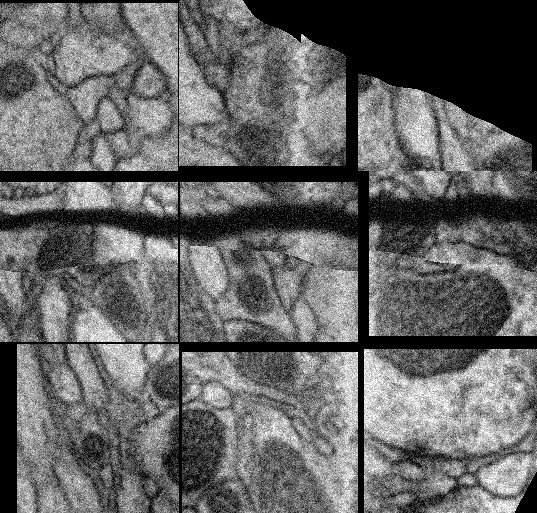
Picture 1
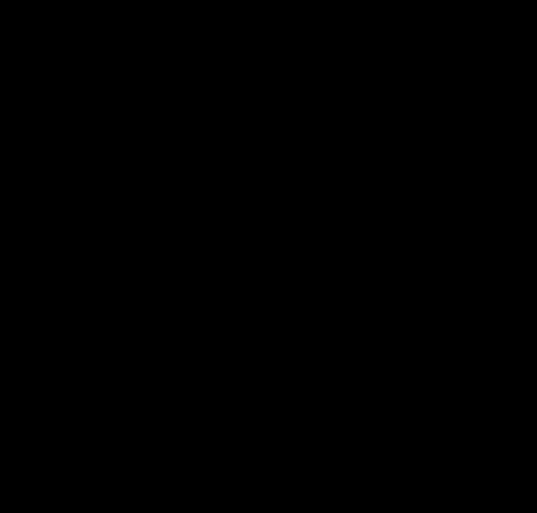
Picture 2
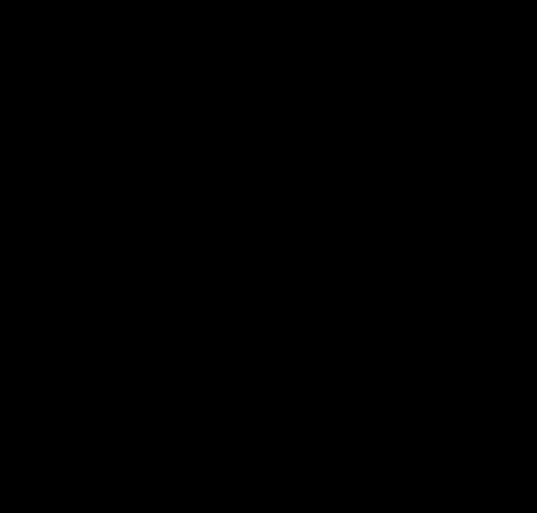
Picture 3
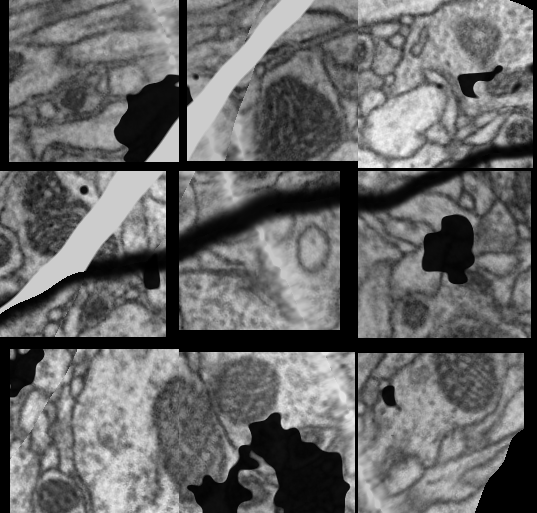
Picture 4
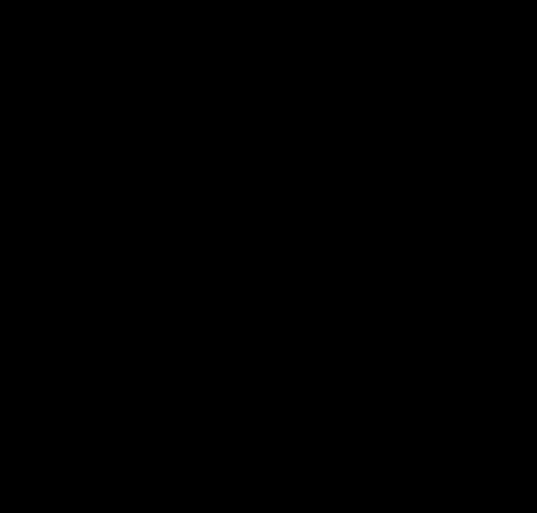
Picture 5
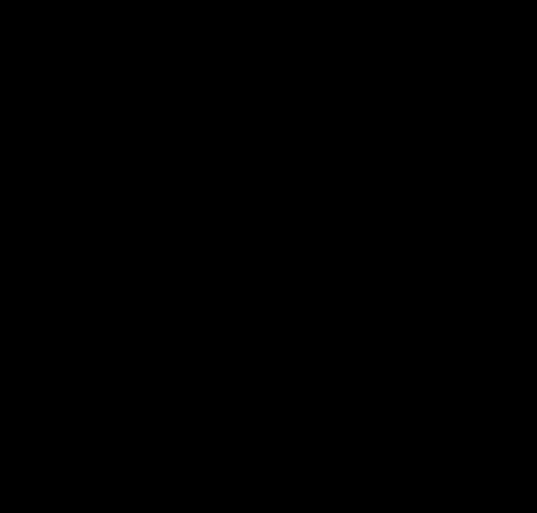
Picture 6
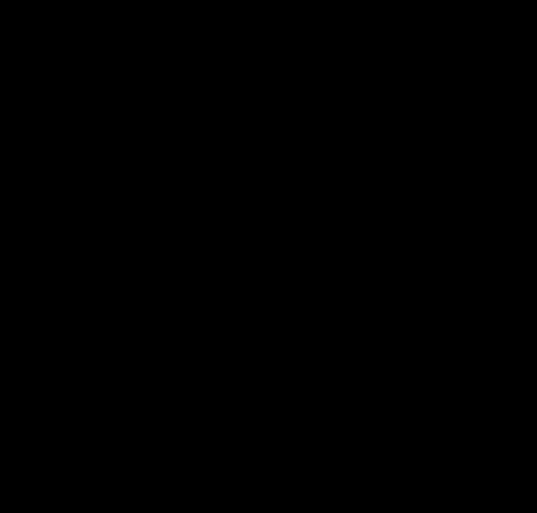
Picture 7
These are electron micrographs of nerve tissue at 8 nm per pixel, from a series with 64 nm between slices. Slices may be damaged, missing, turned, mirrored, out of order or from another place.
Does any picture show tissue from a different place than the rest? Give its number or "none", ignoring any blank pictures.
none

